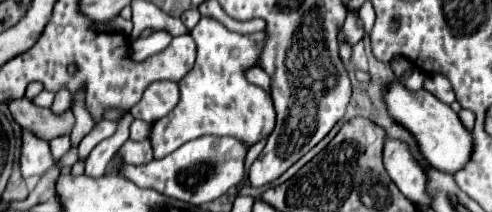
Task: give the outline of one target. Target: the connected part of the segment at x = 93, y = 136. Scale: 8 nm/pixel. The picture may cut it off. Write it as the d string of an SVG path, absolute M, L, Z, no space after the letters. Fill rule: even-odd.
M102 120L100 124L96 124L94 130L92 130L92 132L80 142L80 146L78 146L80 158L86 158L98 142L102 142L102 140L108 138L108 136L112 136L112 134L116 132L116 126L118 126L118 122L108 122L108 120Z

